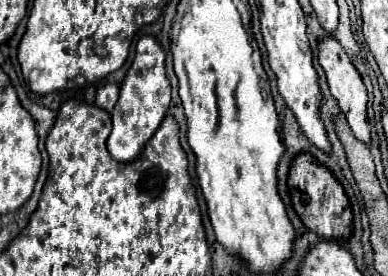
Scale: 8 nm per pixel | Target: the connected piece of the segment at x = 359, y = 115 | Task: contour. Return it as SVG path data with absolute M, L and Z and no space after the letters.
M329 36L319 42L319 64L327 74L329 90L335 96L335 100L341 108L341 114L347 118L347 124L349 124L353 136L359 142L363 142L365 146L371 146L371 126L369 126L369 118L367 118L367 90L365 90L365 84L363 84L359 72L355 70L355 66L347 58L345 50L339 46L339 42L335 38Z

